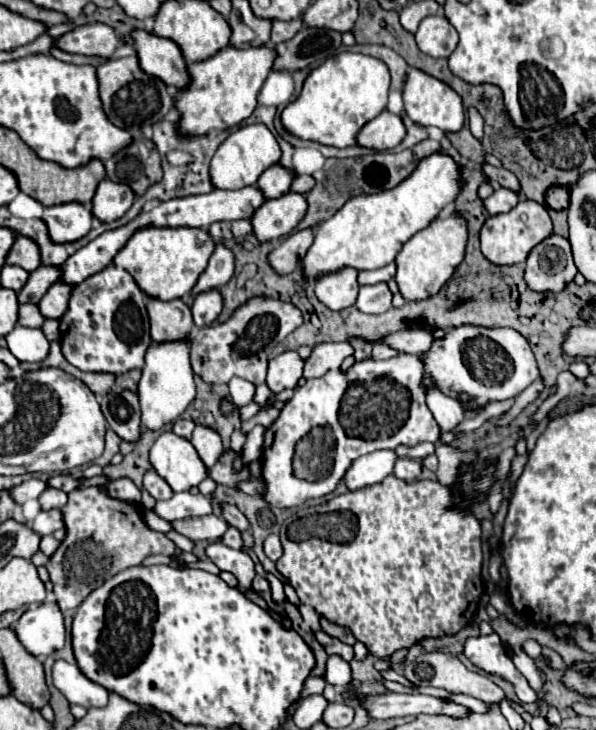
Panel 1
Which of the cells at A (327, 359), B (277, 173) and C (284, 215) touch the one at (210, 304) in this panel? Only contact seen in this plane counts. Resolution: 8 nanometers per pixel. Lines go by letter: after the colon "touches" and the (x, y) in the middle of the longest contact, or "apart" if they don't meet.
A: apart
B: apart
C: apart

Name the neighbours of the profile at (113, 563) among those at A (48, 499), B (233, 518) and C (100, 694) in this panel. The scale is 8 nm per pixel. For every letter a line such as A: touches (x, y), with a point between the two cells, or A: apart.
A: touches (66, 501)
B: apart
C: apart

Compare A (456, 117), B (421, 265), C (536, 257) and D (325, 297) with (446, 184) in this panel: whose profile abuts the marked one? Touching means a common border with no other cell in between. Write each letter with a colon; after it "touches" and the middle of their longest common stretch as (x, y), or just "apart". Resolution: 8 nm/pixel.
A: apart
B: touches (410, 238)
C: apart
D: touches (337, 270)

